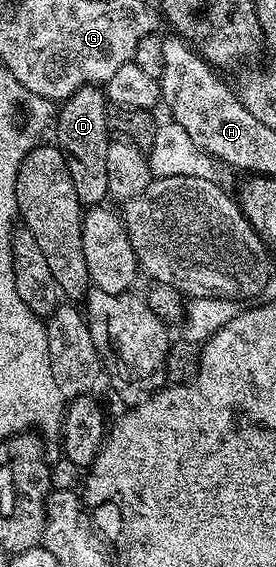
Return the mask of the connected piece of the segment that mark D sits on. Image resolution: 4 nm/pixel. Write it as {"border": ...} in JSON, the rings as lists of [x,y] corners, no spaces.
{"border":[[[97,85],[81,87],[71,98],[64,100],[60,107],[61,112],[57,115],[55,143],[65,155],[78,200],[85,209],[104,204],[110,198],[107,181],[107,149],[111,142],[110,108],[107,106],[105,92]]]}

